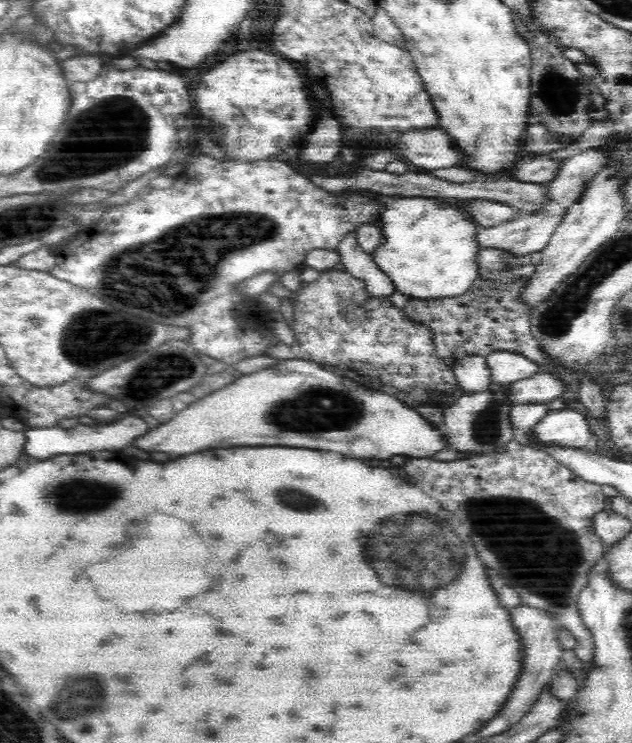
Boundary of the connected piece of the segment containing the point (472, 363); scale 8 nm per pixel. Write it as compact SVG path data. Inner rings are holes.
M468 355L457 359L451 366L455 382L462 394L482 393L492 382L492 373L484 355Z

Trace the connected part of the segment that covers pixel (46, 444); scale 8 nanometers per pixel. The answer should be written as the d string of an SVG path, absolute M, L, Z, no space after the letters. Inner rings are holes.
M126 416L124 420L108 426L60 426L57 424L46 428L30 428L24 425L23 434L26 435L24 456L33 460L50 459L55 455L90 453L91 451L110 450L110 448L124 448L134 438L144 436L148 432L148 424L138 416Z

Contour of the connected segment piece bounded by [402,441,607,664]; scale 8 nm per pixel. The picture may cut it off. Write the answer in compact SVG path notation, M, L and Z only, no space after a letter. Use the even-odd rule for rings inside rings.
M512 441L505 448L504 452L498 452L489 454L486 457L470 457L464 460L454 462L438 462L438 460L431 460L428 458L410 458L404 466L404 472L410 474L414 478L414 484L422 490L422 493L426 492L427 496L432 497L436 502L440 503L442 507L451 513L454 512L462 522L468 522L470 524L470 540L474 542L474 548L478 550L478 556L482 560L484 566L492 568L492 570L498 570L506 580L508 585L512 586L514 590L520 595L520 602L522 604L530 605L530 608L541 610L546 612L547 616L552 617L558 626L570 632L571 636L574 636L576 640L575 648L573 651L575 655L587 664L591 661L593 650L591 650L593 644L591 640L590 632L587 632L586 625L582 624L582 617L578 610L578 593L589 584L589 576L592 574L592 569L597 565L597 561L603 556L602 545L603 540L594 531L594 514L598 514L600 511L604 511L604 501L607 499L602 494L601 486L596 482L586 482L586 479L580 478L574 471L570 470L568 466L564 466L558 463L558 460L550 457L548 454L535 450L533 446L523 446L518 442Z

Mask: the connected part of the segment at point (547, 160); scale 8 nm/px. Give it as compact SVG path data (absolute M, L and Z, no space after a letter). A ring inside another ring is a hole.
M544 153L537 157L527 157L518 163L516 178L525 183L547 184L557 177L563 162L564 160L552 159Z

